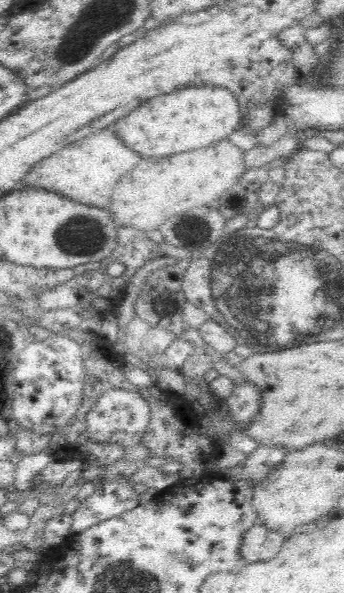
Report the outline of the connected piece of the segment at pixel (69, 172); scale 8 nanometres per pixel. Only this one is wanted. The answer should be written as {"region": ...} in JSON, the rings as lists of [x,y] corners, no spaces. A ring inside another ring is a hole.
{"region":[[[104,129],[98,131],[82,141],[76,141],[62,151],[50,155],[48,159],[42,159],[36,163],[36,167],[24,176],[21,185],[26,187],[37,187],[56,191],[72,201],[84,203],[84,205],[108,208],[112,189],[122,179],[124,173],[132,171],[140,163],[140,155],[132,153],[122,139],[118,139],[116,131]],[[108,205],[108,207],[106,207]]]}

